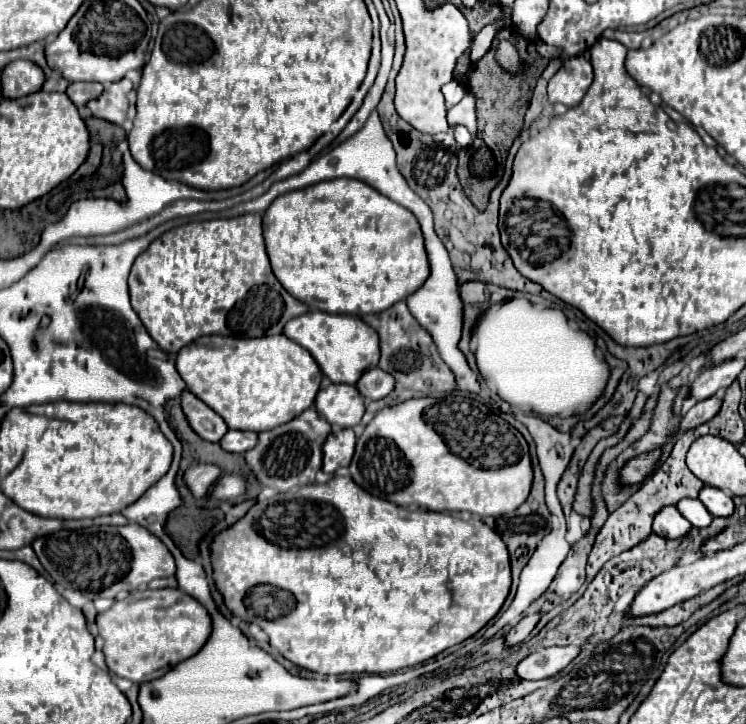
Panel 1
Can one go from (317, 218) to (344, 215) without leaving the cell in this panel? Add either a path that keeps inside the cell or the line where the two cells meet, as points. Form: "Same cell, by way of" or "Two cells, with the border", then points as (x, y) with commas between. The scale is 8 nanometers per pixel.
Same cell, by way of (336, 223)

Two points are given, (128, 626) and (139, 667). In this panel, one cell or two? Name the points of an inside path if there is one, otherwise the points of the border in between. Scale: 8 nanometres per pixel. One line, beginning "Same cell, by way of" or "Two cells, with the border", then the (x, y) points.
Same cell, by way of (130, 648)

